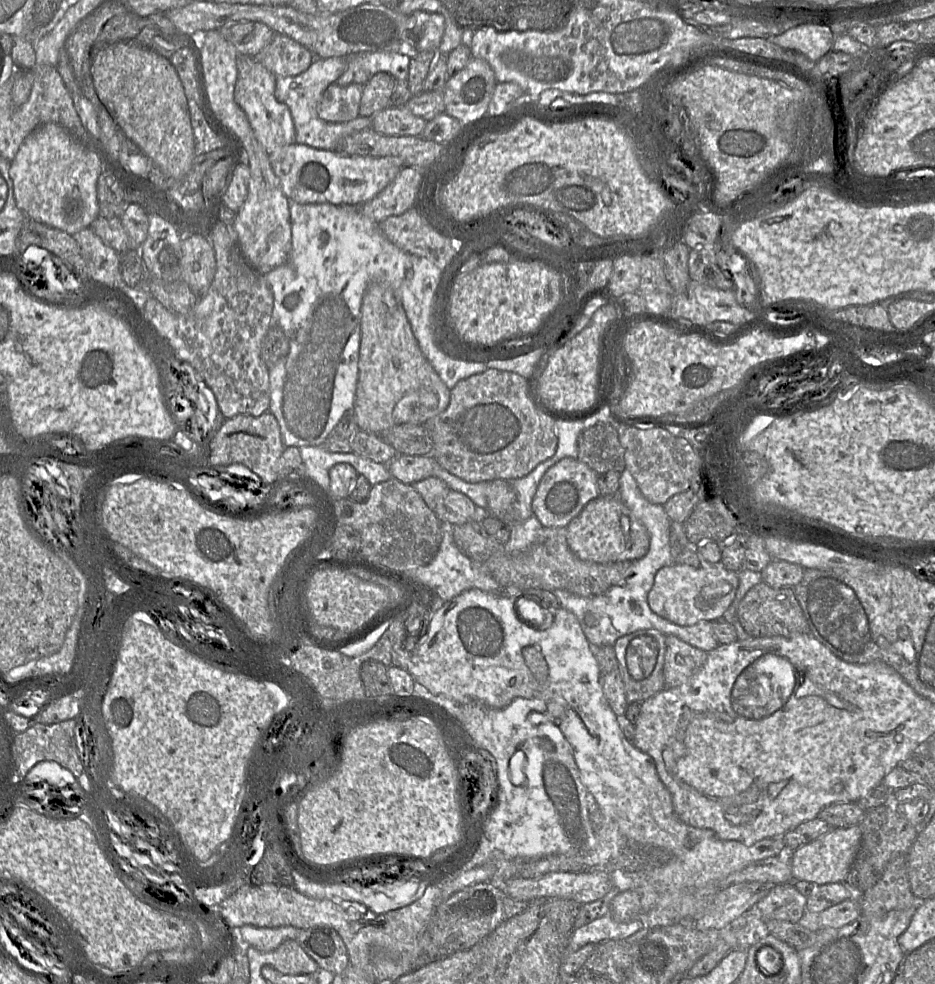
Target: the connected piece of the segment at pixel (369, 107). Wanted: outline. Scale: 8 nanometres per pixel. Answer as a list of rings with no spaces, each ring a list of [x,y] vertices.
[[[380,72],[372,75],[363,87],[359,115],[371,118],[389,107],[395,81],[388,73]]]

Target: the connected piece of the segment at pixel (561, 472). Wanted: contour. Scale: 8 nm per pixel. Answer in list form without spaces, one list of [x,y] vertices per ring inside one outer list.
[[[561,459],[540,480],[531,504],[533,515],[544,528],[566,527],[589,502],[599,497],[598,476],[577,459]]]

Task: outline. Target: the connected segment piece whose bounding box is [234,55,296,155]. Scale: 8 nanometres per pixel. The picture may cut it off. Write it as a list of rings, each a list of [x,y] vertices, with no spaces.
[[[238,55],[238,77],[234,99],[245,112],[256,139],[269,154],[281,151],[295,142],[295,127],[289,108],[275,97],[276,77],[255,57]]]

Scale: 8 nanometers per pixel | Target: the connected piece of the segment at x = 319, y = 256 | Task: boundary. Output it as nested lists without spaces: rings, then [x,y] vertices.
[[[289,201],[289,213],[291,223],[289,258],[286,263],[265,275],[273,293],[271,326],[279,326],[290,343],[288,355],[269,368],[270,406],[268,411],[273,413],[279,423],[284,445],[286,447],[323,445],[348,409],[353,409],[359,430],[373,434],[380,434],[399,424],[423,424],[443,412],[450,401],[450,386],[440,376],[439,367],[435,361],[428,361],[421,351],[401,300],[396,295],[396,269],[399,270],[400,275],[400,263],[410,266],[417,264],[417,267],[424,271],[427,268],[434,268],[434,264],[426,258],[409,254],[390,242],[379,229],[378,223],[361,212],[361,205],[299,204]]]

